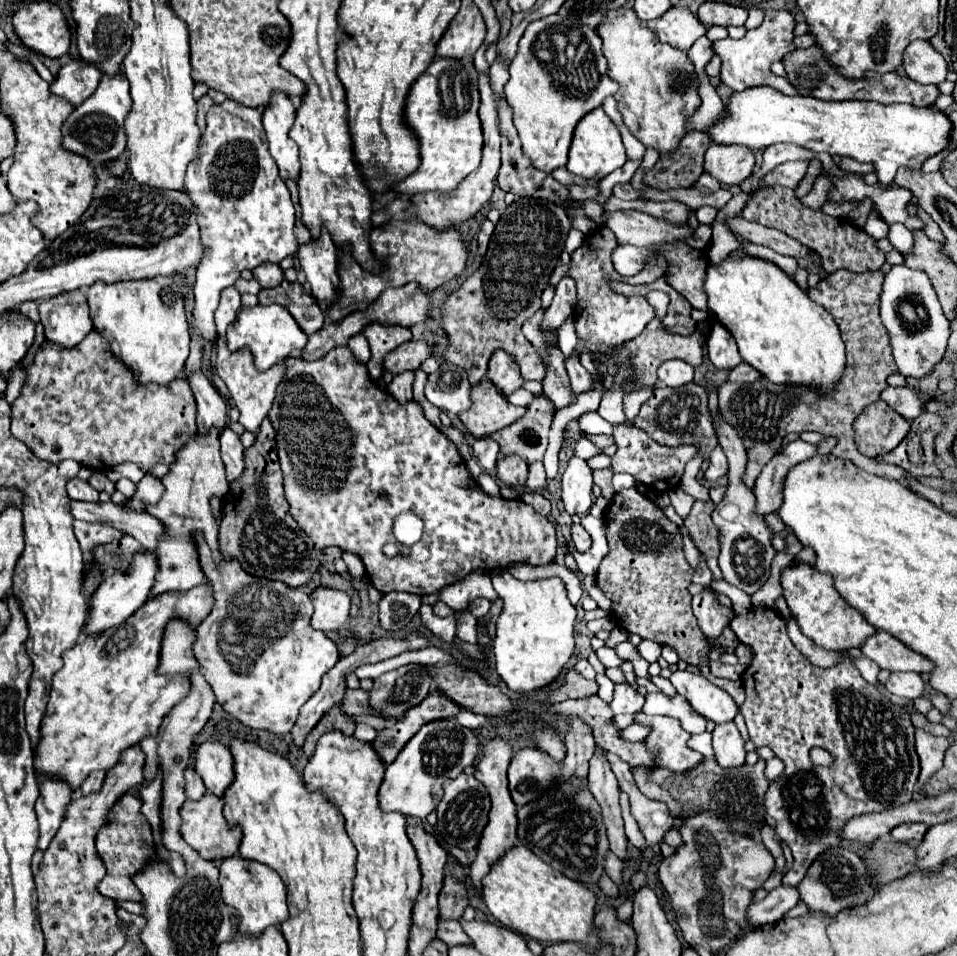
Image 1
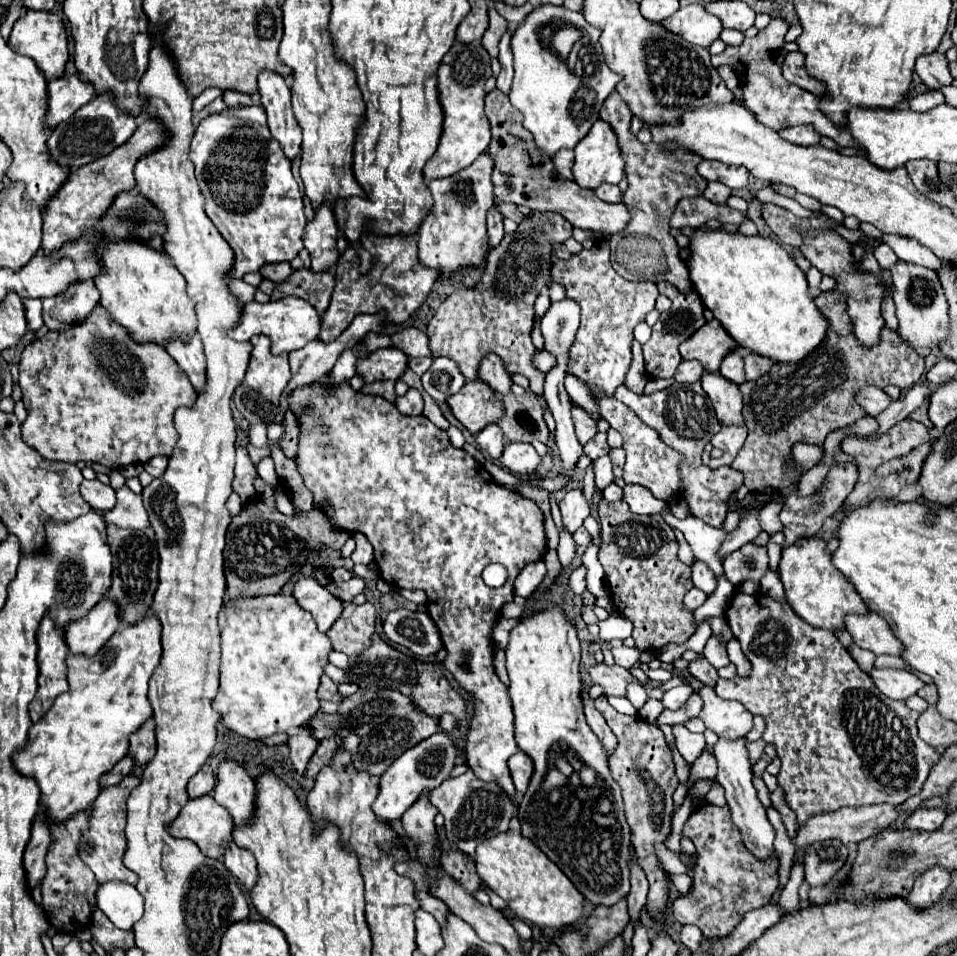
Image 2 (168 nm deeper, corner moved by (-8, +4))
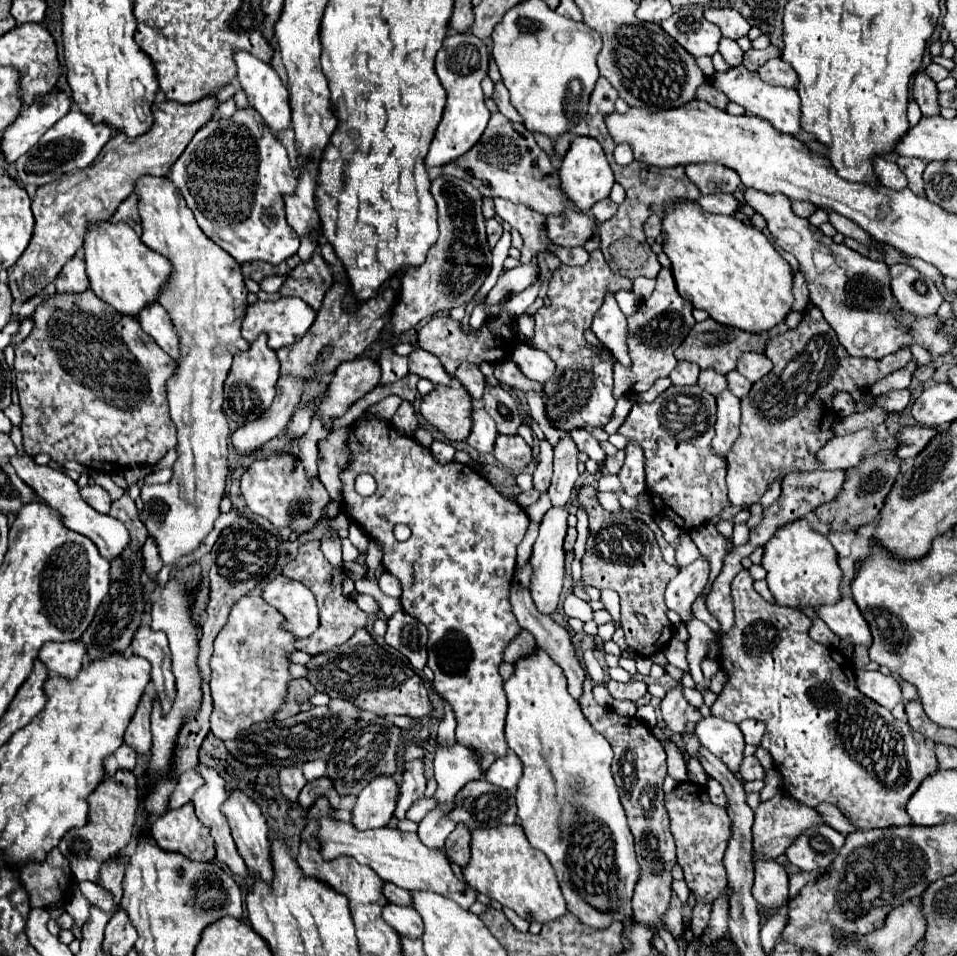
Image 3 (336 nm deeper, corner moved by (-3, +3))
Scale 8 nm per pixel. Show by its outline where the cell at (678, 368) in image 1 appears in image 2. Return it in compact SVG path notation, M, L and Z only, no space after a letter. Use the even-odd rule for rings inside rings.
M698 360L680 362L680 366L676 368L674 378L680 384L694 384L694 382L698 382L702 378L702 364L698 364Z

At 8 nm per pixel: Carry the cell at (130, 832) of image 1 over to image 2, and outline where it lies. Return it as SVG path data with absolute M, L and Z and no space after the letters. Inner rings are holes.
M128 774L122 778L120 784L108 786L100 792L98 800L92 804L92 818L90 818L90 830L84 832L80 838L80 858L86 862L86 866L96 874L96 880L100 884L106 884L110 880L122 880L126 882L126 866L122 862L126 852L126 800L134 786L138 786L138 778L134 774Z

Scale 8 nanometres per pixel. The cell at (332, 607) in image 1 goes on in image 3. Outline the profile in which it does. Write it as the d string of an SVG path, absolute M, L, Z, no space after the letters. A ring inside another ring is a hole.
M277 575L263 587L261 597L285 617L283 629L295 637L309 637L319 627L315 597L305 585Z

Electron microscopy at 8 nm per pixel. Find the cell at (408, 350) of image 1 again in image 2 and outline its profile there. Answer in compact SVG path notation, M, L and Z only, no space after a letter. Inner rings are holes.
M382 348L358 362L356 372L364 378L364 382L374 382L374 380L400 380L404 370L408 368L410 356L406 356L400 348Z

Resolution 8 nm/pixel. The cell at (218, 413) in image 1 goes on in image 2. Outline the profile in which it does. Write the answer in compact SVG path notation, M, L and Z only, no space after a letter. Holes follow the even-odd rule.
M198 334L190 338L190 342L170 340L166 352L178 362L178 366L186 372L196 392L204 392L206 388L206 356L202 348L202 340Z

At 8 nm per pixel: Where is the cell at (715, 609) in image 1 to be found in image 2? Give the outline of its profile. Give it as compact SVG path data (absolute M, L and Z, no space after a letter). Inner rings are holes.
M696 560L694 564L692 564L692 582L694 582L694 586L696 588L700 588L704 594L712 594L714 590L716 590L716 586L718 586L718 582L716 582L716 578L714 578L714 574L710 572L710 568L704 564L704 562L700 562L700 560Z

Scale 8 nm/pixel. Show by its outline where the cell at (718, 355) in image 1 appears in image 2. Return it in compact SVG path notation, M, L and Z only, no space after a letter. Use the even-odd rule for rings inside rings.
M738 348L738 352L730 352L730 356L726 356L726 360L722 360L720 364L720 374L732 380L734 384L742 384L744 382L744 356L746 352L742 348Z

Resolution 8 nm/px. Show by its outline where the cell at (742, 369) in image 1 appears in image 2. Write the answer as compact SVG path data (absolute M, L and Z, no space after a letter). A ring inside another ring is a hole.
M750 352L746 354L744 362L746 362L746 380L758 380L758 378L764 376L764 374L772 368L772 364L774 364L774 360L764 358L764 356L758 356L758 354L750 354Z

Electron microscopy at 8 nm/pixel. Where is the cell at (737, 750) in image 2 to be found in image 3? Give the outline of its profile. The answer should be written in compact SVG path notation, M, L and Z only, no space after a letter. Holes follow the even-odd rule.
M761 859L755 863L753 897L763 909L779 909L787 899L789 881L787 873L773 859Z

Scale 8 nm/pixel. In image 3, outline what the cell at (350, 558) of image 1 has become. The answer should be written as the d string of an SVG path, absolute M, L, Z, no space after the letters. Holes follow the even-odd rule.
M351 525L349 527L349 541L359 549L359 559L365 561L365 551L367 551L367 543L369 543L369 537L365 535L365 531L359 527L359 525Z

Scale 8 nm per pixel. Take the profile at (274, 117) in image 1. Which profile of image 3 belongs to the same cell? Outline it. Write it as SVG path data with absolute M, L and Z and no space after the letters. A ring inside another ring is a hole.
M237 51L233 53L233 61L237 65L237 81L241 85L241 89L247 93L249 99L249 107L257 109L261 113L261 117L265 119L265 123L269 125L269 129L277 135L279 131L287 129L291 123L291 109L289 109L289 91L285 89L283 81L279 79L279 75L273 71L273 67L257 57L253 57L247 51Z

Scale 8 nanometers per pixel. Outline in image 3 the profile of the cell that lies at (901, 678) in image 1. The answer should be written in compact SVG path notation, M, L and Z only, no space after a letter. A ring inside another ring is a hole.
M857 671L857 689L885 709L893 709L901 701L899 683L879 671Z

